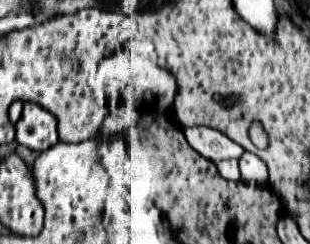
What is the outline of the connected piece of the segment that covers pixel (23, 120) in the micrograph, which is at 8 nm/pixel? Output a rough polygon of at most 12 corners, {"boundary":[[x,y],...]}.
{"boundary":[[24,102],[16,140],[30,150],[56,144],[56,116]]}

